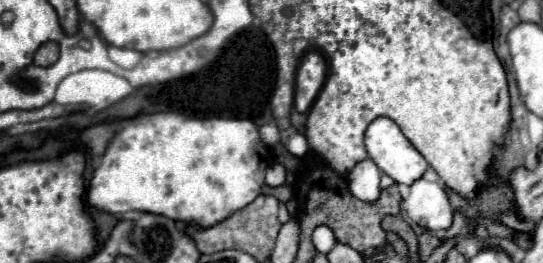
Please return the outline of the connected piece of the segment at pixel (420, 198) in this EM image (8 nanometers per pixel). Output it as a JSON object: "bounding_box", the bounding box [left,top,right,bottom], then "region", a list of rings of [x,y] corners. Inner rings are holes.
{"bounding_box":[404,179,454,231],"region":[[[418,179],[404,199],[404,209],[414,223],[428,231],[448,229],[452,225],[454,209],[440,183]]]}

